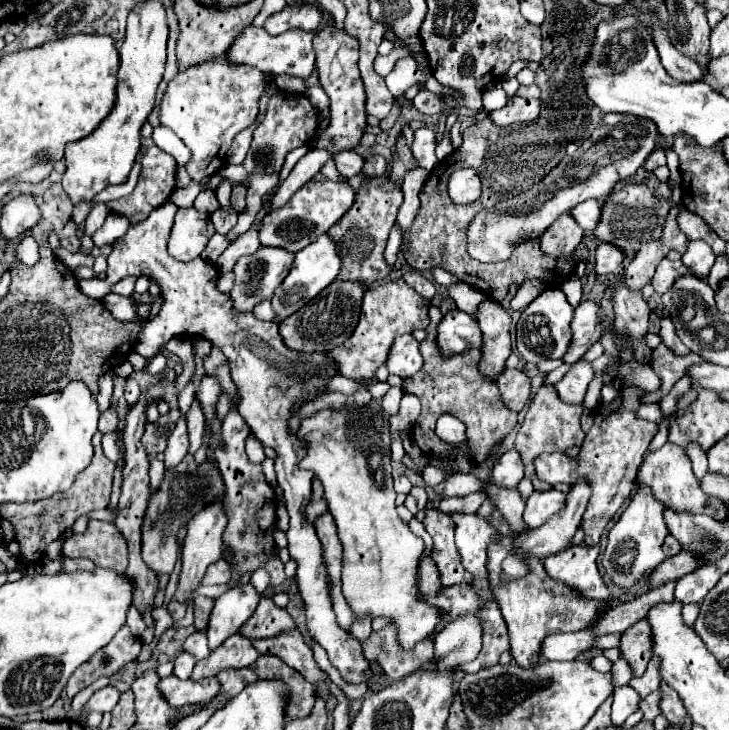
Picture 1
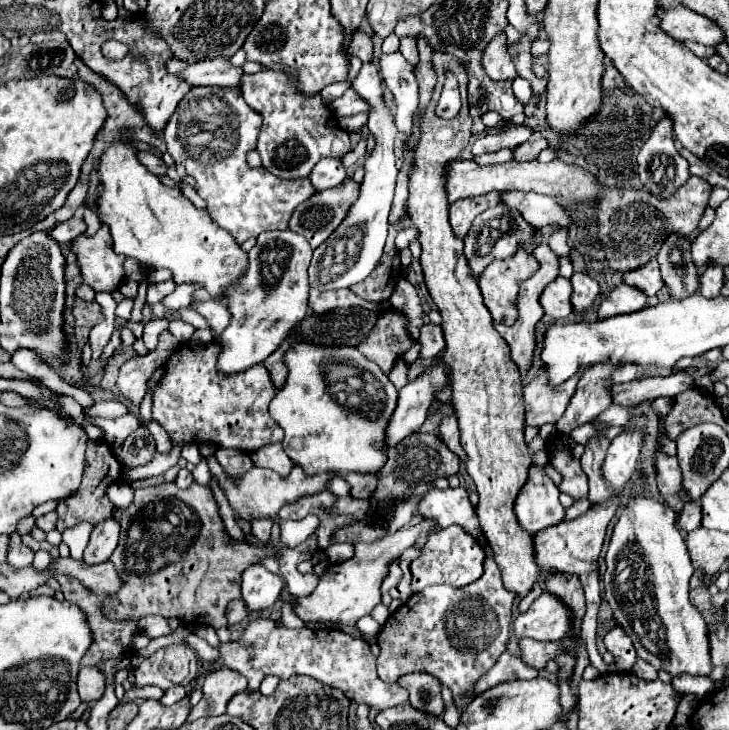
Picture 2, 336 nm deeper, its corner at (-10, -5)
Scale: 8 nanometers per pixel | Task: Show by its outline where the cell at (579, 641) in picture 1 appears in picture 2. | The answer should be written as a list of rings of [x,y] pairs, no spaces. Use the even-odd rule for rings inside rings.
[[[504,651],[498,657],[498,663],[486,675],[482,675],[482,679],[478,679],[478,683],[474,683],[472,695],[476,697],[476,695],[480,695],[480,693],[488,691],[490,687],[496,687],[498,683],[504,683],[504,681],[534,679],[534,677],[538,677],[538,671],[536,669],[524,665],[518,655],[512,655],[512,653]]]

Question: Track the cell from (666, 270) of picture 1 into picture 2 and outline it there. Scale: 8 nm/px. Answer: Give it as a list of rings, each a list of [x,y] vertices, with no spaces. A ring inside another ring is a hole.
[[[652,259],[650,263],[644,263],[642,267],[636,267],[634,271],[624,273],[624,281],[628,285],[634,285],[634,287],[642,289],[648,297],[656,295],[662,289],[662,285],[664,285],[656,259]]]

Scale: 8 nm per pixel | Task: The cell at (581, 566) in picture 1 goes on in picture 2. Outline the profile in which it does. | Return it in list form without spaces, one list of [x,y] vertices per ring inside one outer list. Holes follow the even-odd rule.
[[[552,593],[540,595],[528,611],[520,613],[512,631],[516,637],[530,637],[536,641],[558,641],[570,629],[570,609],[562,605]]]

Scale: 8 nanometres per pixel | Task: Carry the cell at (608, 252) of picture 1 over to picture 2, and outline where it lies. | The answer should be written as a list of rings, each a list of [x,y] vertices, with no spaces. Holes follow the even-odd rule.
[[[574,271],[572,279],[572,297],[570,297],[570,303],[574,307],[574,311],[586,311],[592,307],[596,295],[600,293],[600,287],[594,279],[590,279],[586,273],[580,273],[580,271]]]

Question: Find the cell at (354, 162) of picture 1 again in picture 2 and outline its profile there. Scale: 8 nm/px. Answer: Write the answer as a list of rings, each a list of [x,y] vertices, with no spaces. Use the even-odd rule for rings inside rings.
[[[322,159],[314,165],[312,173],[308,175],[312,187],[316,191],[322,191],[322,189],[330,189],[330,187],[336,187],[338,183],[342,183],[342,179],[346,179],[346,169],[342,167],[342,161],[340,159]]]

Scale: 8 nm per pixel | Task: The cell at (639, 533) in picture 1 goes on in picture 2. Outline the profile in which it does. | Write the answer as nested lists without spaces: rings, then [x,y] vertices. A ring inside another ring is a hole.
[[[632,497],[622,515],[618,517],[610,545],[606,551],[606,573],[604,573],[604,593],[612,607],[618,625],[632,639],[638,657],[652,663],[656,669],[666,669],[672,677],[678,673],[690,675],[708,675],[712,671],[710,665],[710,645],[708,631],[702,615],[690,603],[688,597],[688,581],[694,573],[684,537],[676,529],[676,513],[662,503],[656,503],[648,497]]]

